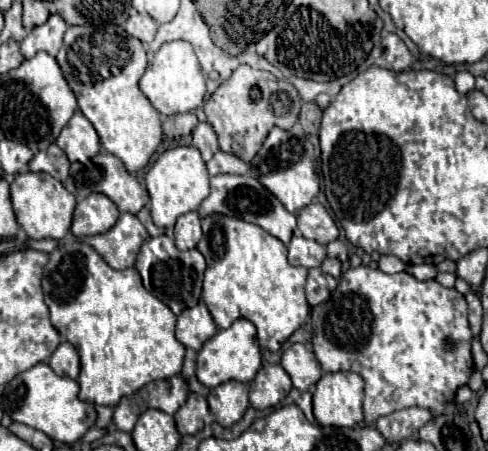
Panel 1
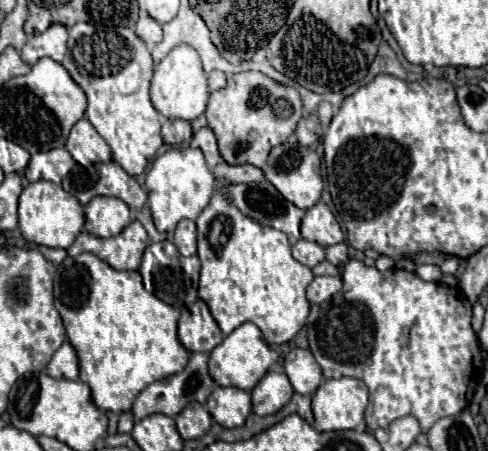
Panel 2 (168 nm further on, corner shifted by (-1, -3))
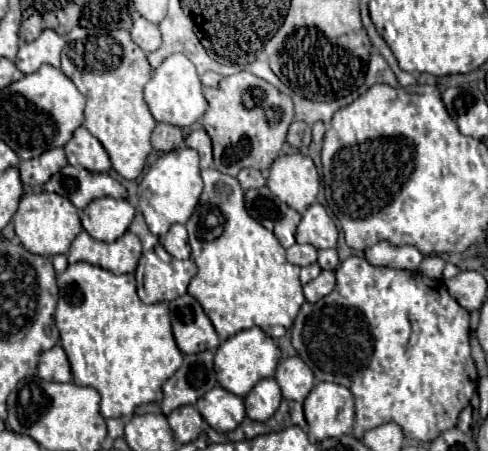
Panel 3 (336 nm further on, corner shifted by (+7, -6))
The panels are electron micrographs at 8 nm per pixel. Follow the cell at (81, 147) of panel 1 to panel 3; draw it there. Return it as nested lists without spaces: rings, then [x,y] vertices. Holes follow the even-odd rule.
[[[84,126],[74,132],[72,140],[64,146],[64,150],[68,163],[72,166],[86,168],[90,172],[108,172],[112,168],[108,152],[100,144],[100,140],[92,136]]]

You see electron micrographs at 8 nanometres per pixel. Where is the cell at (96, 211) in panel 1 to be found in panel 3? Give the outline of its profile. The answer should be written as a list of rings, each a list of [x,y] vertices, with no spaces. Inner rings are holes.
[[[98,198],[80,212],[80,220],[84,230],[92,238],[102,242],[114,242],[128,230],[134,214],[134,206],[124,198]]]

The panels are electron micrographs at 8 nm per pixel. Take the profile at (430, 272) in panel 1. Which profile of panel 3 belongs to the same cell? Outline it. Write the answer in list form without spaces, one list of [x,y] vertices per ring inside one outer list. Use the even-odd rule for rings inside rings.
[[[428,256],[420,264],[420,272],[426,274],[428,278],[436,278],[438,280],[438,278],[442,278],[444,266],[446,266],[446,260],[444,258],[440,258],[440,256]]]

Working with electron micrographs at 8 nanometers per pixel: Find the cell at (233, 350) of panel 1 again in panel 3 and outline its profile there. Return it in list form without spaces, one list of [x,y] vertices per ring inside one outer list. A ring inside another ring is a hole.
[[[260,328],[242,330],[218,346],[216,358],[214,358],[216,378],[218,378],[220,386],[224,386],[228,392],[232,392],[236,396],[246,396],[258,380],[274,376],[280,356],[282,356],[282,352],[276,346],[276,342],[268,334],[264,334]]]

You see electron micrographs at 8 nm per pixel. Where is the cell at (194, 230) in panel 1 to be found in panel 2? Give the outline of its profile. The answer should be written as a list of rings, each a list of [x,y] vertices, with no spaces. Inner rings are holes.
[[[182,219],[176,227],[174,245],[180,251],[180,255],[190,257],[196,253],[196,223],[190,219]]]

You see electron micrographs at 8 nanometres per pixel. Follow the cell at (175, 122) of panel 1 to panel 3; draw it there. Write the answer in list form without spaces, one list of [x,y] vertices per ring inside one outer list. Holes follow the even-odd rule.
[[[164,122],[156,124],[154,134],[152,134],[152,146],[154,146],[154,150],[158,150],[158,152],[170,152],[170,150],[178,148],[182,142],[184,142],[184,136],[182,136],[180,128],[176,128],[172,124],[164,124]]]

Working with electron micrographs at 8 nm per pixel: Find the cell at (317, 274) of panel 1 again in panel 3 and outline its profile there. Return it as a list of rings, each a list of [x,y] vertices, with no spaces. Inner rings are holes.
[[[324,270],[318,278],[314,278],[312,282],[308,282],[308,284],[304,286],[304,296],[306,296],[306,300],[308,300],[310,304],[314,304],[314,302],[318,302],[320,298],[324,298],[326,294],[330,294],[330,292],[334,290],[334,286],[336,286],[334,272]]]

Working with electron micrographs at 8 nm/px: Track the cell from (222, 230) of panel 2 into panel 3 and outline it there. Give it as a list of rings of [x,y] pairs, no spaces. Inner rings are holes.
[[[208,168],[202,170],[202,180],[204,180],[204,192],[200,196],[194,214],[186,222],[186,230],[192,246],[192,258],[198,266],[196,276],[188,284],[188,294],[192,294],[202,304],[218,336],[224,340],[238,334],[240,330],[248,330],[254,326],[262,328],[272,338],[284,336],[292,328],[300,306],[306,302],[298,278],[300,268],[286,260],[286,250],[280,246],[276,236],[264,226],[260,226],[260,222],[256,222],[256,218],[248,214],[244,206],[244,190],[234,176],[220,174],[218,170]]]

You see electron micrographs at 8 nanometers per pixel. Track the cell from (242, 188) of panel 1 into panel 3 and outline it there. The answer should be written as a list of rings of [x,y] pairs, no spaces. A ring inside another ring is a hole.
[[[266,186],[256,190],[246,190],[246,206],[248,212],[262,226],[274,232],[274,236],[284,248],[290,248],[296,242],[294,234],[300,222],[300,214],[292,210],[288,204],[280,202]]]

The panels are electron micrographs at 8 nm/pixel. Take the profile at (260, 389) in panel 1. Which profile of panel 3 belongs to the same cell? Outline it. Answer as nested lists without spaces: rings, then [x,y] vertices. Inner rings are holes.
[[[264,378],[260,380],[252,392],[244,398],[246,402],[246,414],[252,420],[264,422],[268,420],[280,406],[282,402],[282,394],[280,394],[280,386],[274,378]]]

